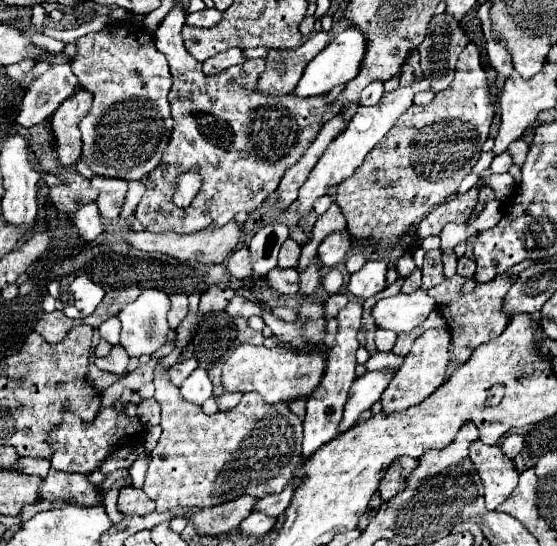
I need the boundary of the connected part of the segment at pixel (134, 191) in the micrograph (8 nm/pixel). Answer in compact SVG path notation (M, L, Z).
M129 182L129 184L131 184L131 188L129 188L129 194L127 194L127 200L125 200L125 208L123 208L121 218L127 218L131 214L131 210L135 210L137 200L141 198L141 194L145 190L145 186L139 184L139 182Z

